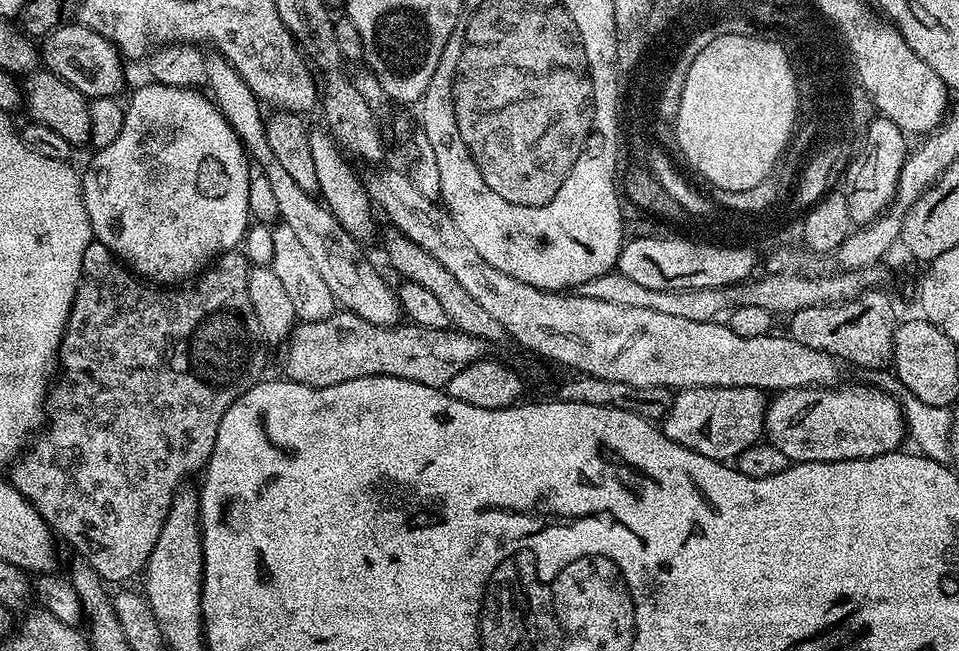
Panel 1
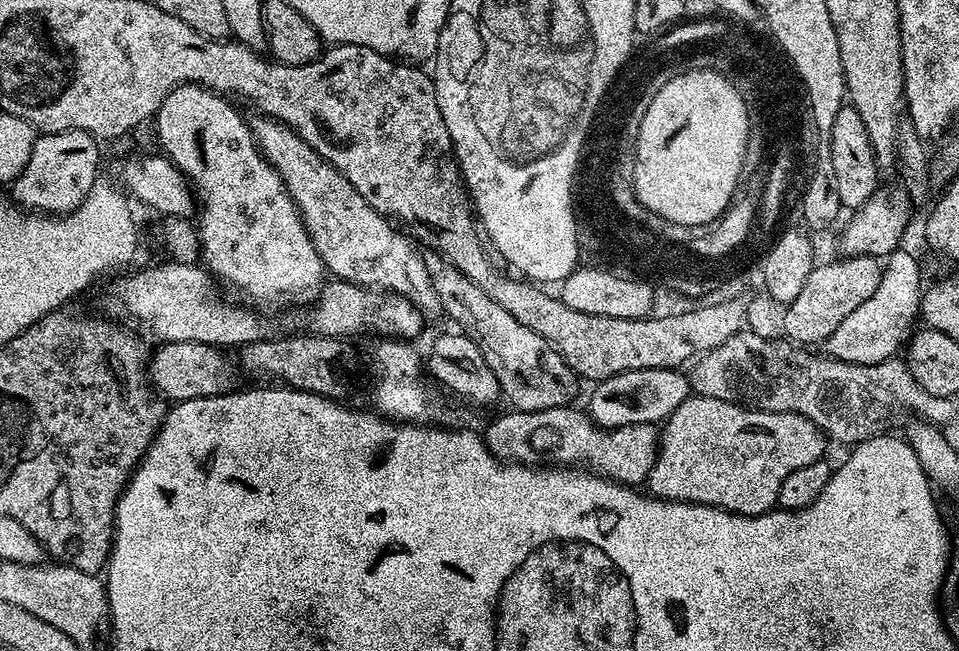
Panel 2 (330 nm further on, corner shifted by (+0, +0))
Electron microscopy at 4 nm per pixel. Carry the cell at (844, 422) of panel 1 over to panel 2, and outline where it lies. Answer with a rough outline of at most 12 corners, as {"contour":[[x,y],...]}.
{"contour":[[689,395],[646,488],[760,516],[825,459],[793,412]]}

